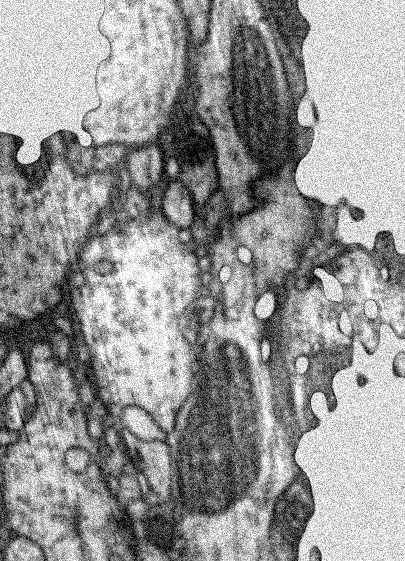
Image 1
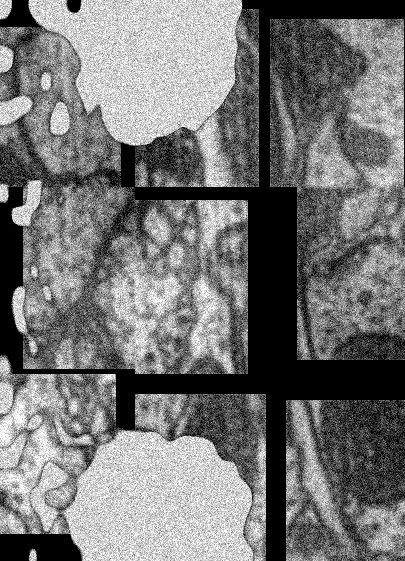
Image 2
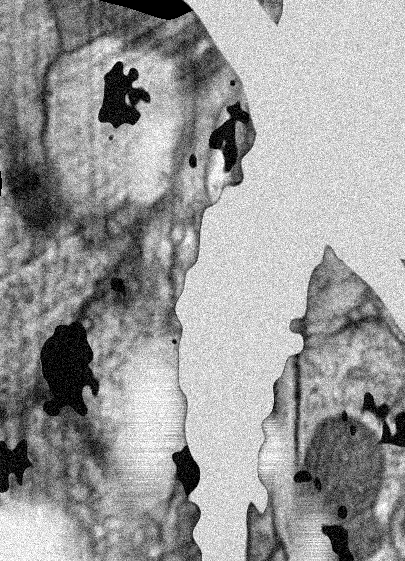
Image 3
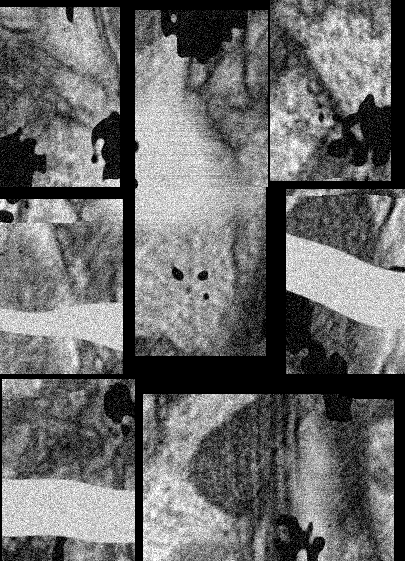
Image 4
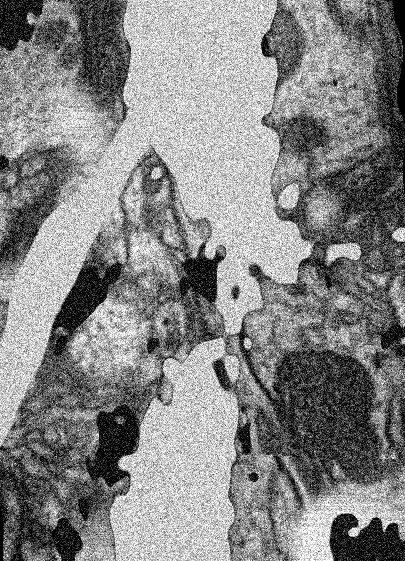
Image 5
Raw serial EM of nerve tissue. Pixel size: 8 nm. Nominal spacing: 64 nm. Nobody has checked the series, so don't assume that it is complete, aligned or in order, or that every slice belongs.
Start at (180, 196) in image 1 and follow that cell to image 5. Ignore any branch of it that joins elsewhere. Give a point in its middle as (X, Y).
(146, 254)

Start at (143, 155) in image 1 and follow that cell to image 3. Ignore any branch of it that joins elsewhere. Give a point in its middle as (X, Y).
(157, 252)

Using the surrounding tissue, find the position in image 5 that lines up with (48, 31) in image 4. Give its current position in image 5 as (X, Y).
(308, 177)

